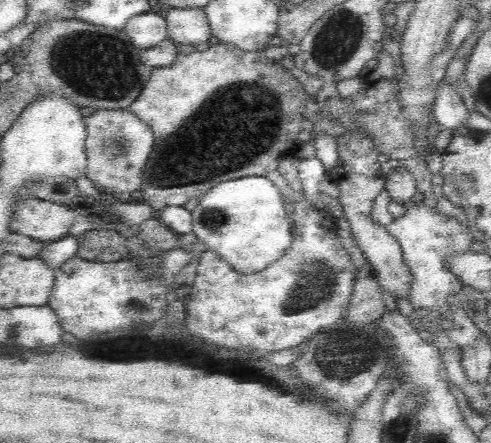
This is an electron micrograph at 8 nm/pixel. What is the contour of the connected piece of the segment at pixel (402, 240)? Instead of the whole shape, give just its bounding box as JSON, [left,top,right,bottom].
[385,203,475,319]

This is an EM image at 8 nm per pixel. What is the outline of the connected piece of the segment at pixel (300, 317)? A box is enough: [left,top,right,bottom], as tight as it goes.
[184,156,356,352]

